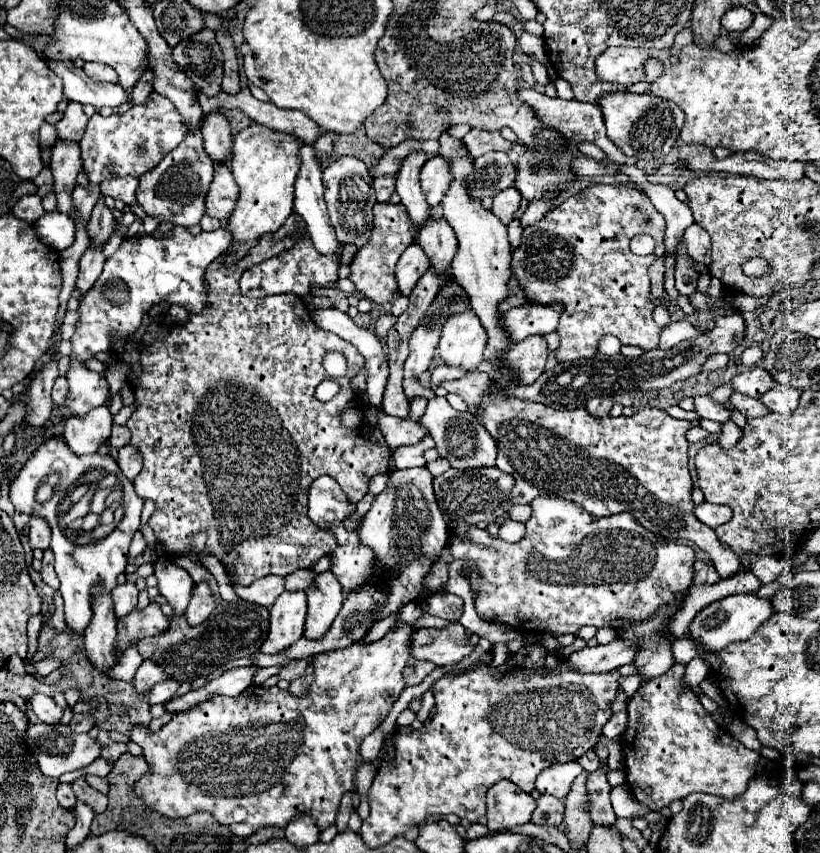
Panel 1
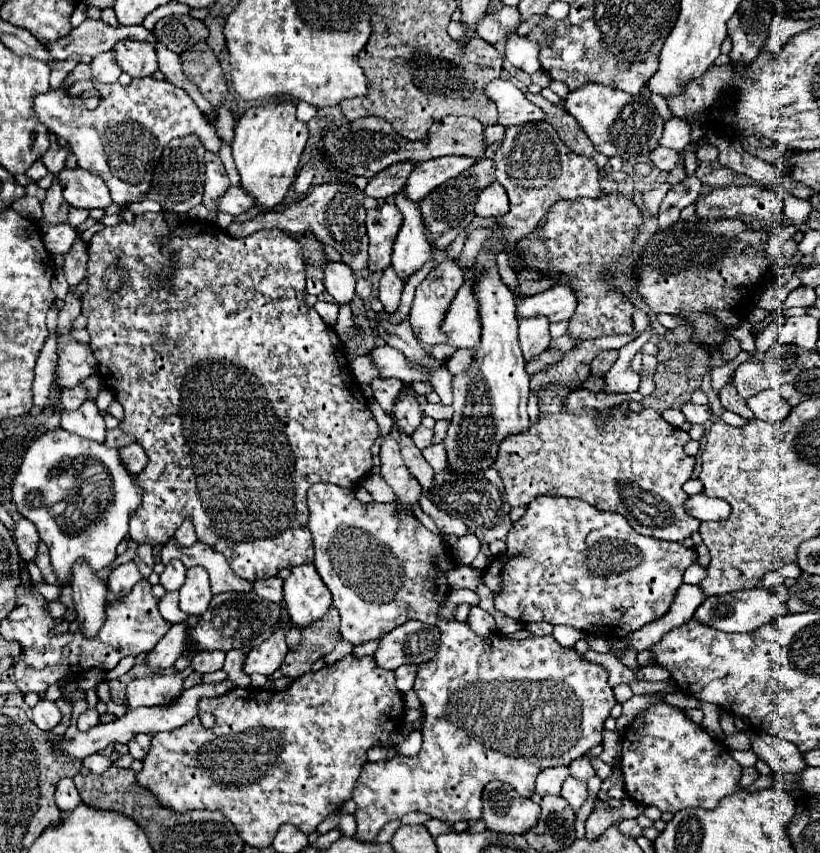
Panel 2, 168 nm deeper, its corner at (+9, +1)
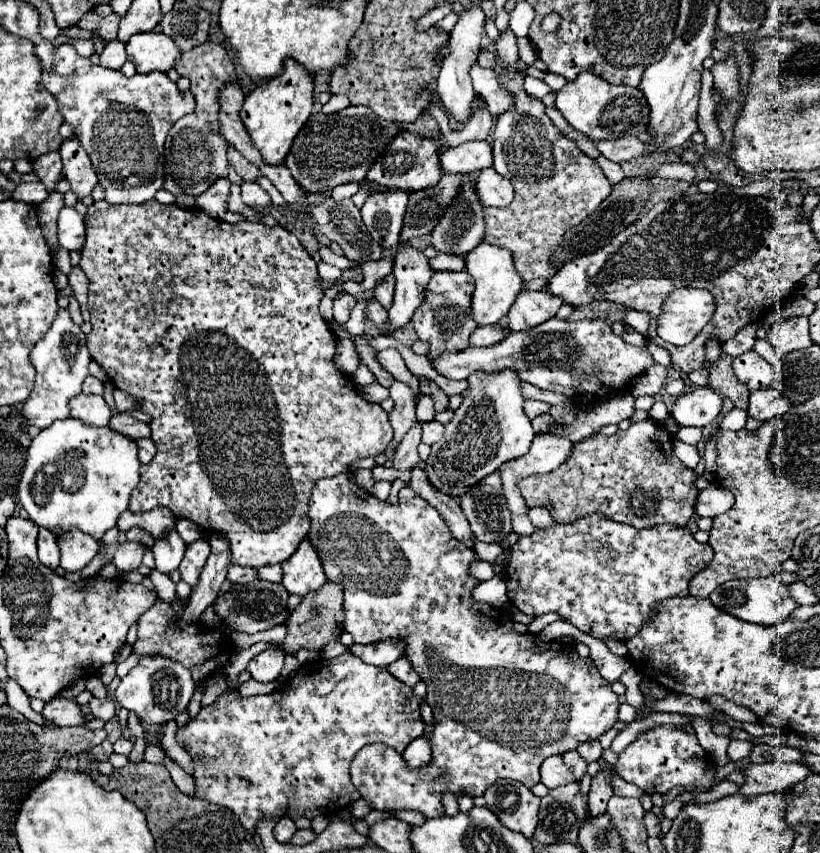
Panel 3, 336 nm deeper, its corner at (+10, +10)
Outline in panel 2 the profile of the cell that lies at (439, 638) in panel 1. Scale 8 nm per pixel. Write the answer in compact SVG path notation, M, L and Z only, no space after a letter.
M410 620L396 626L382 638L378 650L374 652L374 660L386 670L396 670L402 664L418 666L432 660L438 648L440 630L432 624Z

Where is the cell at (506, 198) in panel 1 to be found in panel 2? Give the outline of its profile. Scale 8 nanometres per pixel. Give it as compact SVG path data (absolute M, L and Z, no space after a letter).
M498 182L490 184L490 188L484 188L480 192L478 204L474 208L478 216L504 216L506 210L508 210L508 196Z

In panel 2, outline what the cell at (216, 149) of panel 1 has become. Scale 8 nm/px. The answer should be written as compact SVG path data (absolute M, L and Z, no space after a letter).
M206 150L204 154L204 162L206 162L206 190L204 190L204 206L214 210L214 198L218 198L218 194L222 194L222 190L226 190L226 186L230 186L228 182L228 174L226 168L220 160L218 154Z

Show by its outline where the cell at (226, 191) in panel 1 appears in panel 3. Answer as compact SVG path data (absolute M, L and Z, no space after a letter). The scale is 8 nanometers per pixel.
M243 183L241 199L243 199L243 203L247 203L249 207L255 207L255 209L265 209L271 205L271 197L257 183Z

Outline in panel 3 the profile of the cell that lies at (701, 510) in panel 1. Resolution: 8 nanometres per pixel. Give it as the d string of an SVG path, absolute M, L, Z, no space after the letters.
M711 483L707 489L699 491L695 513L699 517L717 517L733 507L733 493L721 485Z

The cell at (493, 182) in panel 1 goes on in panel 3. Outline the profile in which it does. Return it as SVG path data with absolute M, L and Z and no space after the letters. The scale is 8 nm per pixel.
M445 173L439 185L435 185L433 189L409 193L409 205L407 205L407 213L401 229L401 241L407 243L415 237L431 233L437 221L441 219L441 213L455 199L455 191L465 179L475 179L475 175Z

